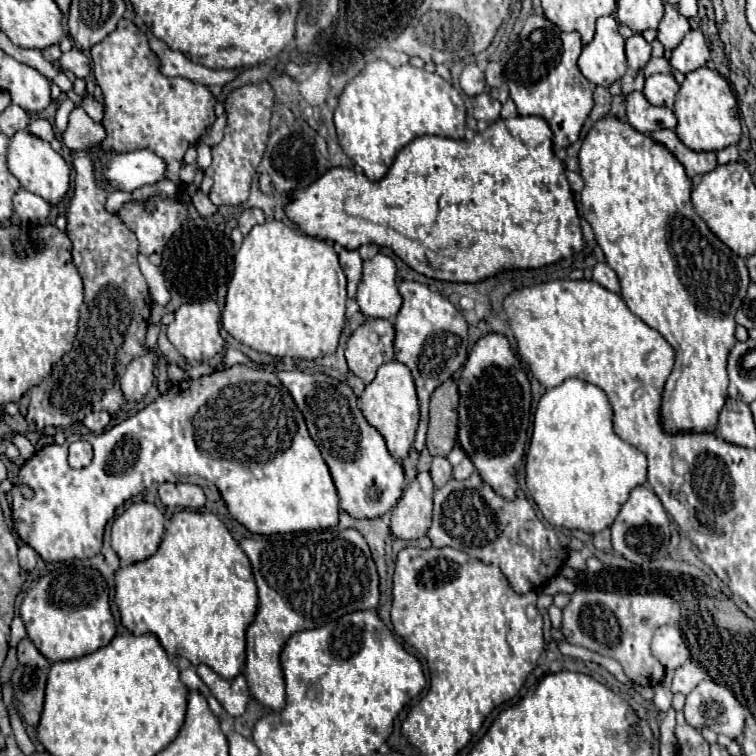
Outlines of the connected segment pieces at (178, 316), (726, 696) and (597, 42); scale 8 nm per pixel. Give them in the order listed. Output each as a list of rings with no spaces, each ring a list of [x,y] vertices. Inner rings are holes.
[[[214,301],[180,305],[180,309],[176,309],[176,313],[174,313],[174,321],[168,325],[168,339],[188,361],[192,361],[192,359],[208,361],[210,357],[220,353],[226,345],[224,339],[220,337],[218,319],[220,319],[220,309]]]
[[[712,679],[702,681],[688,697],[684,705],[686,723],[694,729],[712,727],[717,734],[735,740],[744,731],[744,707],[734,693]]]
[[[612,15],[596,21],[596,35],[592,43],[582,47],[578,69],[590,83],[602,87],[610,87],[626,73],[624,39],[618,33],[618,21]]]

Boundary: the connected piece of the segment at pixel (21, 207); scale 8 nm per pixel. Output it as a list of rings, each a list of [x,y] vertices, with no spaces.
[[[20,189],[14,195],[14,211],[22,221],[38,223],[38,221],[48,219],[50,205],[42,197],[38,197],[38,195],[34,195],[34,193],[26,191],[26,189]]]

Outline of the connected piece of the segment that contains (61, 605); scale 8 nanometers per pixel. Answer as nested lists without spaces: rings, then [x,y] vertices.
[[[62,567],[42,577],[24,597],[20,617],[26,623],[26,633],[34,647],[48,661],[66,661],[94,653],[108,645],[116,635],[114,617],[110,613],[108,585],[96,569],[90,567]]]

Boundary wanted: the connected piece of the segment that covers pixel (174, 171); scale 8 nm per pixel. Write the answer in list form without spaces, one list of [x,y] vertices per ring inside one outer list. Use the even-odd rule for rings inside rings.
[[[126,19],[118,23],[114,33],[92,47],[92,71],[104,93],[102,123],[106,127],[106,139],[96,147],[116,153],[150,149],[168,165],[166,179],[182,187],[180,167],[186,149],[196,145],[216,121],[216,99],[210,89],[184,77],[162,75],[146,35]]]

